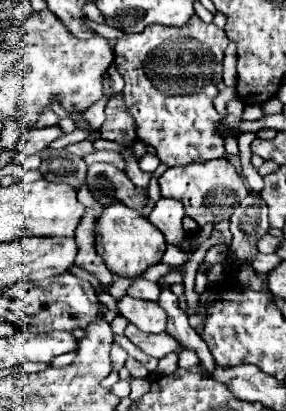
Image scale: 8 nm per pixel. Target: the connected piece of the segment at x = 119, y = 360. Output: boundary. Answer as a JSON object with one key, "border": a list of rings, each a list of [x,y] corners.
{"border":[[[114,344],[114,346],[112,346],[112,352],[110,352],[110,358],[112,358],[112,372],[118,372],[118,370],[124,366],[128,354],[126,354],[126,350],[122,350],[118,344]]]}

